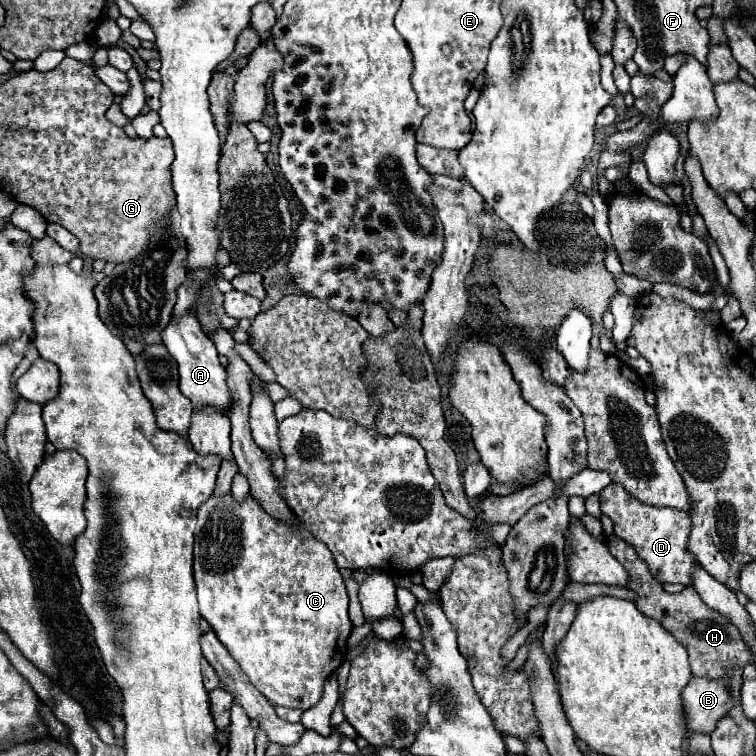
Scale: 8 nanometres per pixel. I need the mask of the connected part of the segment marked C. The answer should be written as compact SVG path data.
M227 494L227 496L211 496L207 502L203 502L199 506L199 512L197 512L195 566L193 568L195 568L199 612L211 624L211 628L215 630L215 634L219 636L219 640L223 642L223 646L239 662L241 670L249 676L249 682L275 706L287 706L287 708L299 708L299 710L307 710L307 708L315 706L319 702L319 698L323 696L323 684L325 684L325 680L343 664L343 660L347 656L347 638L349 638L349 634L353 630L353 624L351 624L351 620L347 616L347 606L349 606L347 590L345 590L343 578L339 574L339 568L335 566L333 556L327 550L327 546L319 544L319 540L315 540L315 536L303 526L303 522L299 522L297 526L291 528L291 526L287 526L287 524L271 518L257 504L257 500L253 500L253 496L247 496L241 502L233 500L231 494Z

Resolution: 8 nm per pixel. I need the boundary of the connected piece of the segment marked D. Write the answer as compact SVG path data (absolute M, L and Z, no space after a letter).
M609 484L599 494L601 512L613 520L615 536L625 540L635 548L639 558L649 566L651 574L659 582L679 582L683 586L691 584L691 568L699 566L695 556L687 550L689 532L691 532L691 518L687 512L675 508L659 508L647 506L635 500L621 484Z

